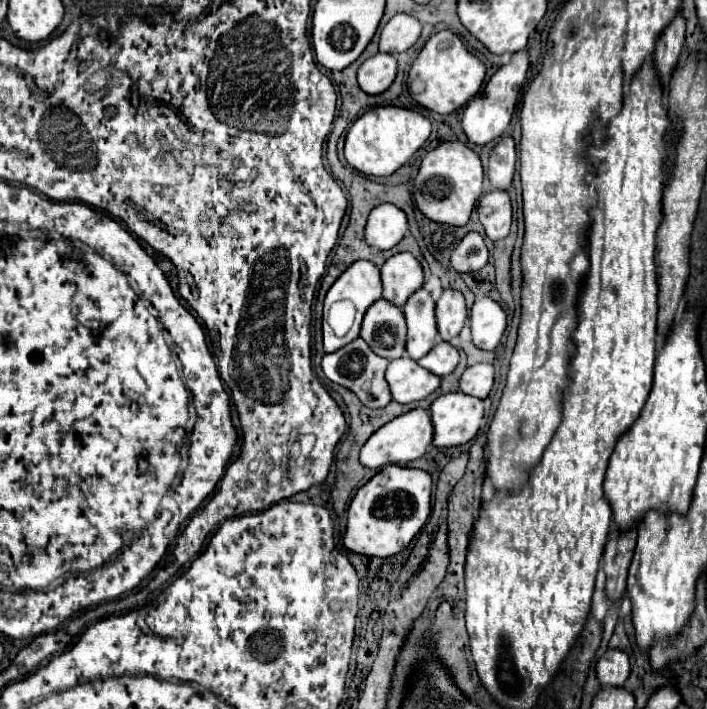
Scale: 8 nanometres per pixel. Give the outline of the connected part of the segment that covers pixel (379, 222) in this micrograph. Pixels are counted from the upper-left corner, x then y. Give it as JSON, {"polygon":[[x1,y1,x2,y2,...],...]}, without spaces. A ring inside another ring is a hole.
{"polygon":[[380,204,370,212,366,224,366,242,378,250,390,250,404,238,406,228,408,220,400,208,394,204]]}

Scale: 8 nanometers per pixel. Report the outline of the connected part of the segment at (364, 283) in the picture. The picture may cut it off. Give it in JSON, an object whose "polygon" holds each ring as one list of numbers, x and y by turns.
{"polygon":[[358,260,346,270,328,290,324,298,324,322,322,322,322,338,324,338,324,352,336,352,342,346,350,344,354,338,358,338,360,324,364,318,364,312,368,306,382,296,382,282,380,282,380,270,370,264,368,260]]}

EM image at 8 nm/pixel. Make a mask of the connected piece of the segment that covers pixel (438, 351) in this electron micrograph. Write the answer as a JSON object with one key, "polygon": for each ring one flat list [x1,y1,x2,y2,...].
{"polygon":[[440,340,424,358,418,360,418,364,436,376,446,376,458,366,458,360,458,350,452,344]]}

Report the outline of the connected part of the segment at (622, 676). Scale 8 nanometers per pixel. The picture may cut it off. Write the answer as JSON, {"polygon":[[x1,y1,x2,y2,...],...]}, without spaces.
{"polygon":[[620,648,608,650,598,660,596,672,602,686,622,686,630,676,630,656]]}

